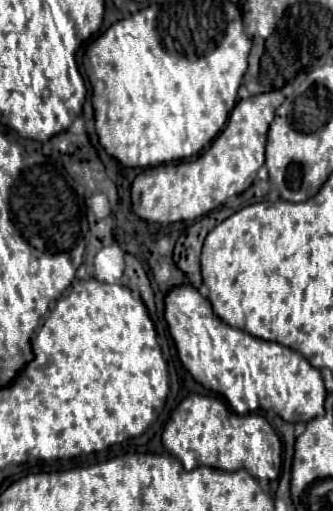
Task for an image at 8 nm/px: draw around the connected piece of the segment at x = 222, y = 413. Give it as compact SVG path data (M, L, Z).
M188 395L166 423L162 443L168 453L180 459L186 471L214 467L222 471L246 469L256 479L274 481L280 475L282 443L262 415L236 415L218 397Z

